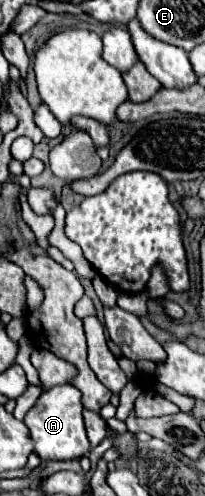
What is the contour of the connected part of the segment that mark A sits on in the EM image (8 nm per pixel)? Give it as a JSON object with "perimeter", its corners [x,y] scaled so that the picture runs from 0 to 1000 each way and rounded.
{"perimeter":[[[341,772],[205,788],[166,821],[127,833],[117,853],[146,865],[166,909],[195,925],[380,925],[439,913],[439,889],[400,853],[400,792]]]}

